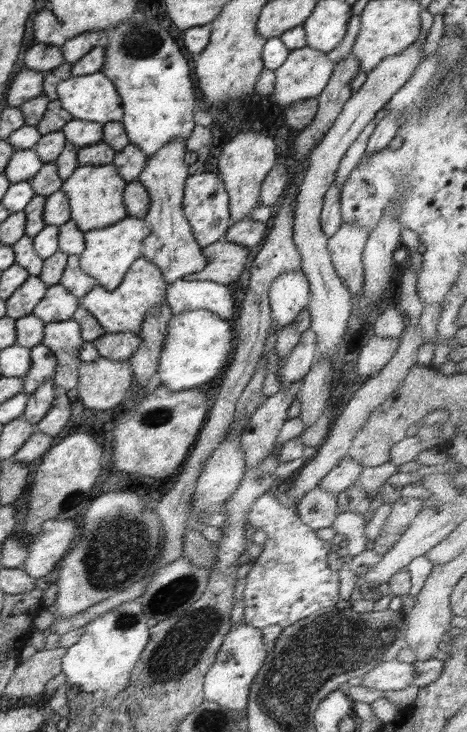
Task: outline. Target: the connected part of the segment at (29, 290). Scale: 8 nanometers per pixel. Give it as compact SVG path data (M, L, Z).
M30 275L14 294L7 298L6 316L10 318L22 318L28 316L34 307L44 298L48 285L42 282L39 276Z

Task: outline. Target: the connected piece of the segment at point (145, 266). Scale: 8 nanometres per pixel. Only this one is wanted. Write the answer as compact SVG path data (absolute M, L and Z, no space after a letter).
M142 256L130 265L130 270L124 275L123 281L116 290L106 290L96 284L86 296L81 298L83 306L108 332L130 331L140 334L141 322L148 310L160 303L166 303L166 289L168 282L161 270Z

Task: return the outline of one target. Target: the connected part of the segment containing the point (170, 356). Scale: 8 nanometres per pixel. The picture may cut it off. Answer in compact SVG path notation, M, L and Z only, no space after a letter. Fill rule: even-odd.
M206 309L184 311L183 313L173 315L168 321L167 333L157 364L158 378L160 378L161 385L168 387L170 391L180 391L196 388L196 386L200 386L204 382L219 380L218 372L224 368L226 358L230 354L230 350L232 350L232 342L236 339L233 327L233 321L224 320Z

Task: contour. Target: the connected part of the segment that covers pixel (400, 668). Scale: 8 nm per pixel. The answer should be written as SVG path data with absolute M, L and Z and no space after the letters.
M396 658L376 666L363 675L362 687L370 690L404 690L414 682L414 665L397 661Z

